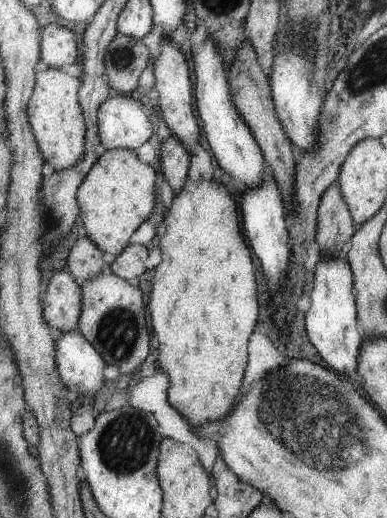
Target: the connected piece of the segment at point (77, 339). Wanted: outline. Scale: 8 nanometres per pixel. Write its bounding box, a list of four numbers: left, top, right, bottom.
[55,332,106,396]

